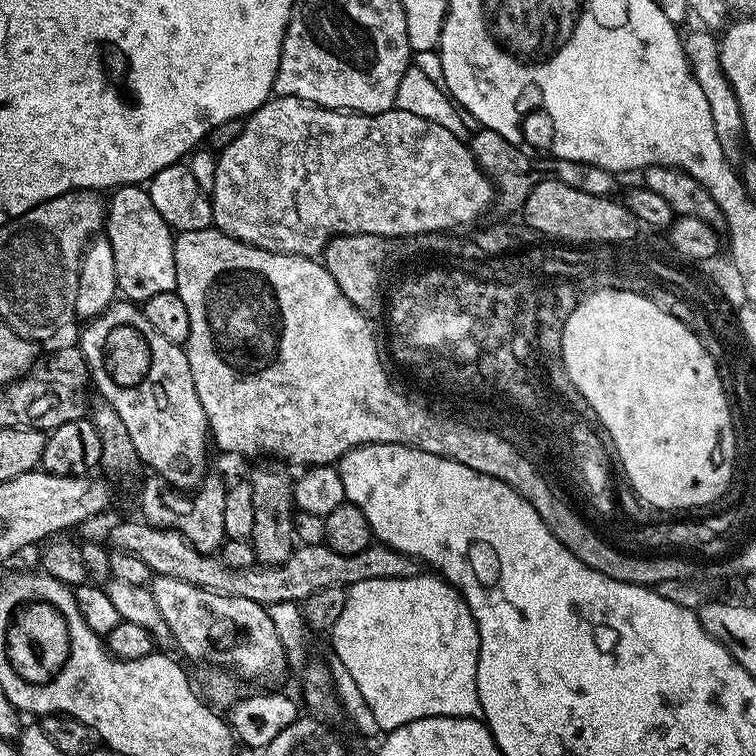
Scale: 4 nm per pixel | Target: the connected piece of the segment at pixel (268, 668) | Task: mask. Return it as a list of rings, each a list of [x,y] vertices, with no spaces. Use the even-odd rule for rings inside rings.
[[[156,576],[150,587],[154,602],[158,602],[158,610],[166,618],[170,626],[175,645],[181,648],[192,660],[208,656],[212,652],[212,636],[216,636],[225,628],[226,631],[244,632],[240,644],[228,648],[224,652],[224,660],[229,669],[241,681],[245,680],[280,680],[284,671],[290,668],[288,655],[285,652],[278,631],[270,620],[267,607],[258,602],[250,602],[250,598],[234,598],[223,596],[220,592],[208,592],[193,584],[175,580],[169,576]]]

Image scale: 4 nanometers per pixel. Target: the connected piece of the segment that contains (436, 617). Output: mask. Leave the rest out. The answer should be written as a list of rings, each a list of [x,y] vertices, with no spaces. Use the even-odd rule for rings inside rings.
[[[417,574],[415,576],[403,576],[402,578],[366,578],[366,582],[358,582],[357,584],[347,585],[346,591],[348,597],[346,598],[346,606],[342,606],[342,615],[338,618],[338,622],[333,626],[330,633],[330,639],[332,639],[332,648],[334,651],[335,659],[338,659],[346,666],[350,672],[354,681],[358,684],[358,689],[362,692],[363,698],[366,700],[366,705],[370,706],[370,710],[373,711],[374,719],[378,722],[378,726],[383,728],[385,733],[390,733],[396,728],[401,728],[403,724],[409,724],[414,722],[418,718],[430,718],[431,716],[470,716],[473,718],[483,717],[484,711],[480,705],[480,699],[478,698],[478,690],[476,689],[476,679],[478,678],[478,662],[480,661],[480,625],[476,623],[475,618],[472,616],[472,611],[468,609],[468,604],[464,600],[464,595],[456,589],[452,584],[449,584],[447,580],[441,578],[436,574],[428,574],[432,576],[423,576],[423,574]]]

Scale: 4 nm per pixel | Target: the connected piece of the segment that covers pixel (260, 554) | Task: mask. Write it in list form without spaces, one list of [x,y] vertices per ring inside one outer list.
[[[266,460],[256,467],[249,477],[254,503],[254,530],[250,537],[259,565],[280,565],[289,560],[296,546],[294,519],[296,507],[293,502],[292,485],[294,478],[289,467],[280,460]]]

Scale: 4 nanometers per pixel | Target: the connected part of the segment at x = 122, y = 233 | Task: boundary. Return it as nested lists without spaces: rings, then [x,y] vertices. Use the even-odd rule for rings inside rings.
[[[126,184],[115,189],[111,196],[106,204],[106,235],[114,250],[117,289],[133,302],[149,300],[154,294],[175,292],[174,233],[162,222],[162,214],[154,210],[147,187]]]

